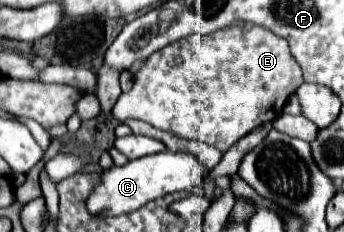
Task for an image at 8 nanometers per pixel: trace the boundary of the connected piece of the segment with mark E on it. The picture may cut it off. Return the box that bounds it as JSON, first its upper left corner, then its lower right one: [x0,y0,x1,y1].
[112,23,302,153]

